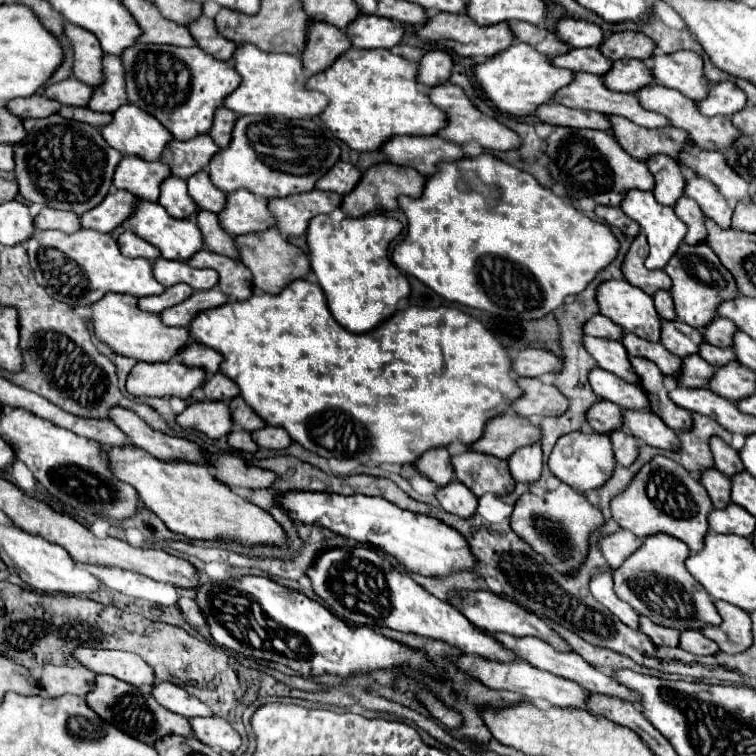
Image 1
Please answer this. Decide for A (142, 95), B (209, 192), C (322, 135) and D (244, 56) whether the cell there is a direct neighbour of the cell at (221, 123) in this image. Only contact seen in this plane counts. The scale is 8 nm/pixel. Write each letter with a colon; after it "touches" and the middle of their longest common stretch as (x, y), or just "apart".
A: touches (213, 118)
B: apart
C: touches (232, 134)
D: touches (231, 109)

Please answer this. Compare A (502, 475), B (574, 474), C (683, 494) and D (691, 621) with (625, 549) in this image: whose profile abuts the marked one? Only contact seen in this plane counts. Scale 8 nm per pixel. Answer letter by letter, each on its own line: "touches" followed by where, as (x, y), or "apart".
A: apart
B: apart
C: touches (632, 532)
D: touches (628, 556)

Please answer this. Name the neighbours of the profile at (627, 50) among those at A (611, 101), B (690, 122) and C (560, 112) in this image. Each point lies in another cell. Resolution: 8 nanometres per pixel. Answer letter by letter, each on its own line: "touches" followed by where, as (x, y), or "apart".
A: apart
B: apart
C: apart

